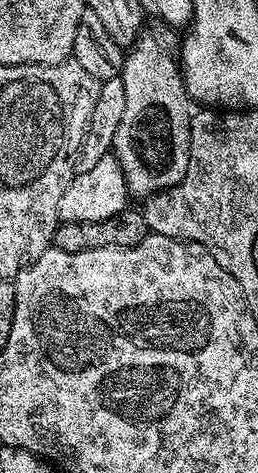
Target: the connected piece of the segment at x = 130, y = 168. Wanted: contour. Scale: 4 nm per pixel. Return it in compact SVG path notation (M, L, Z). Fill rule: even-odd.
M143 33L135 40L133 46L124 54L123 70L121 78L125 85L125 113L121 117L121 125L115 134L115 145L113 154L117 162L121 165L121 169L125 173L125 181L127 182L127 194L139 198L139 201L146 200L148 197L158 195L160 191L166 191L167 188L177 185L185 177L187 166L189 165L189 145L191 144L191 117L193 114L193 100L187 93L187 87L183 84L183 73L178 62L171 60L172 52L168 48L162 47L155 39L154 34Z

